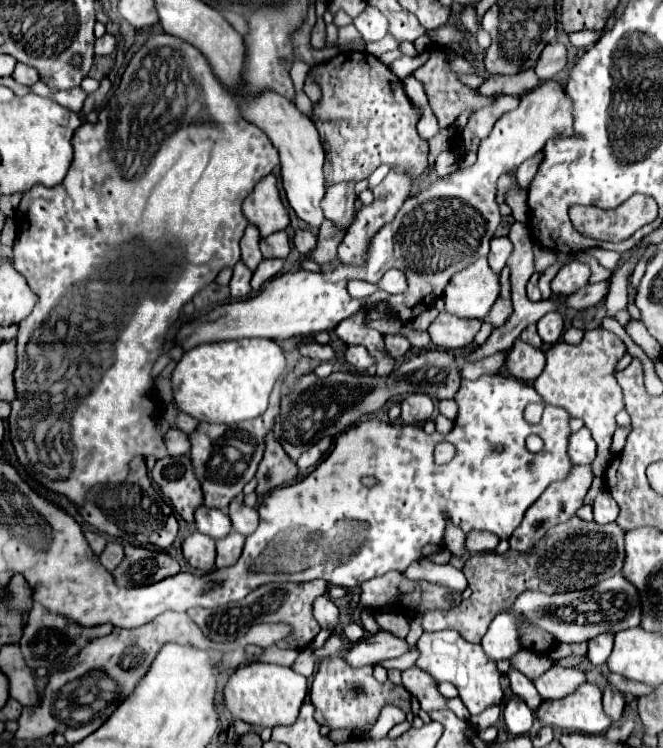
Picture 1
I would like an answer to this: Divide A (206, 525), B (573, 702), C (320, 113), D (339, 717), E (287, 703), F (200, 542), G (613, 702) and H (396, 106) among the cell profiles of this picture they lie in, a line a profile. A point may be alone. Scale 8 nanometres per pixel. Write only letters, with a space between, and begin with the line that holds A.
A
B
C H
D
E
F
G

